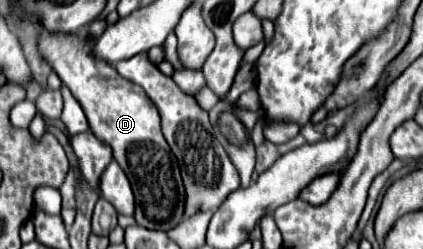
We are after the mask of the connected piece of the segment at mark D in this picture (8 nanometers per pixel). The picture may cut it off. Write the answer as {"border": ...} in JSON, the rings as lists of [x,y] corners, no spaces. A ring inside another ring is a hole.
{"border":[[[40,32],[42,56],[50,62],[62,84],[72,90],[74,98],[84,108],[92,132],[110,144],[114,150],[114,160],[132,182],[136,196],[136,222],[148,230],[168,232],[176,228],[184,218],[186,190],[180,168],[172,160],[174,154],[160,130],[160,112],[154,108],[152,100],[140,86],[118,76],[110,64],[98,64],[98,60],[90,60],[90,56],[86,56],[90,44],[94,42],[74,34],[50,36],[50,32]]]}

